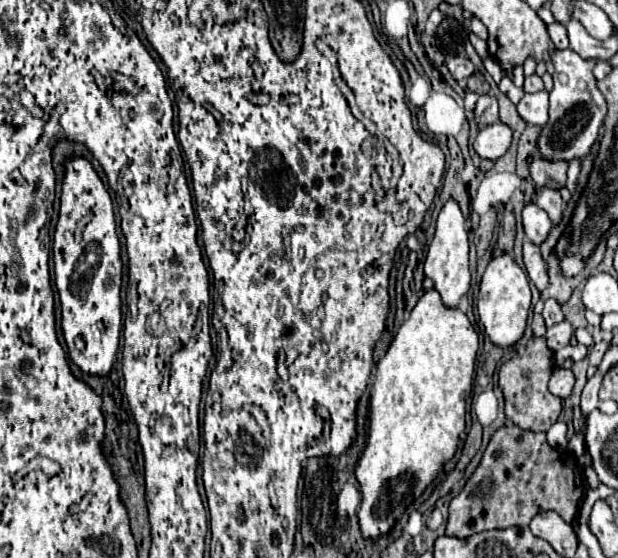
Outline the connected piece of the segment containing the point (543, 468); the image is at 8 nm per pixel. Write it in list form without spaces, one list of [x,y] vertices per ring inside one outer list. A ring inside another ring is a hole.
[[[507,422],[499,428],[485,454],[467,480],[465,488],[449,502],[447,536],[469,538],[483,530],[527,526],[531,518],[545,510],[555,510],[565,522],[573,522],[583,498],[583,472],[565,452],[547,444],[545,432],[527,432]]]

